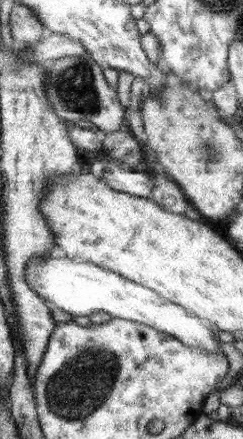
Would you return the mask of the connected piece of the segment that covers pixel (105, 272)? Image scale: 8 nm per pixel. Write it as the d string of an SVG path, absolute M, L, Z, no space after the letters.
M56 249L44 258L31 260L24 272L27 273L28 286L41 297L41 300L45 300L49 310L57 307L61 312L69 313L73 319L104 312L111 318L127 319L161 330L161 333L180 338L185 345L212 354L224 354L213 338L215 330L211 331L203 326L201 318L189 313L185 307L161 298L160 294L155 293L148 286L142 286L129 278L121 277L121 274L113 273L113 270L105 269L93 262L74 260L64 255L63 251Z

